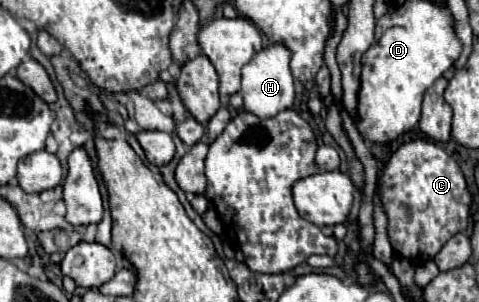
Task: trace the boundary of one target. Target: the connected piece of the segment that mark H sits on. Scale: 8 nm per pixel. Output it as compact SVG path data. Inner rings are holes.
M270 45L262 49L244 65L242 69L242 89L240 95L244 97L244 109L258 115L260 119L274 117L276 113L290 109L294 103L294 79L290 73L290 51L282 45Z

